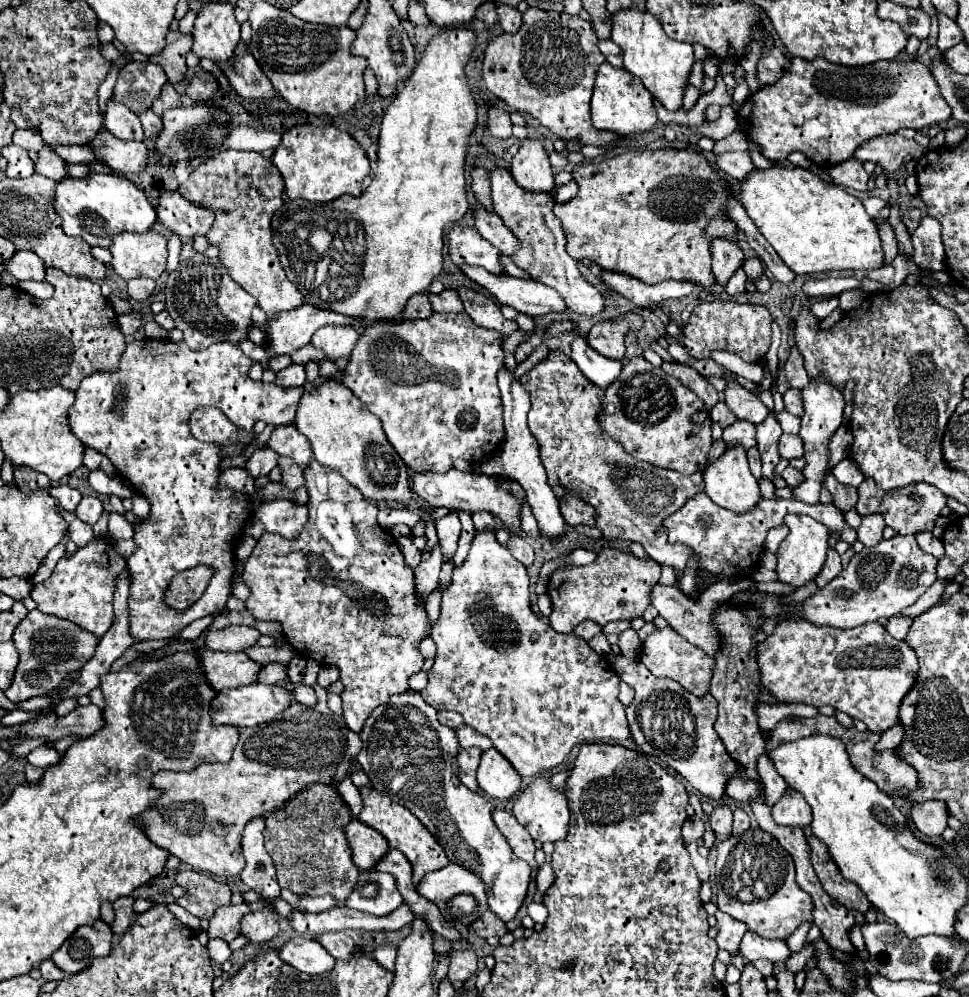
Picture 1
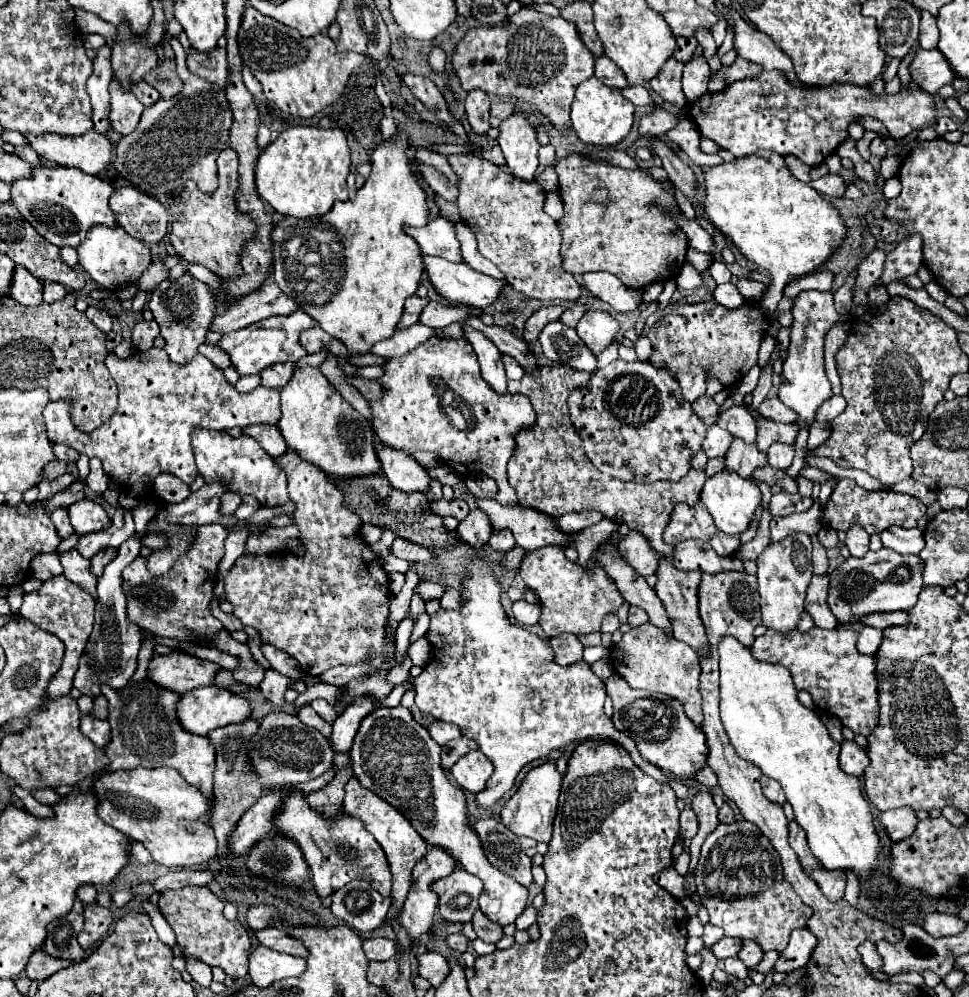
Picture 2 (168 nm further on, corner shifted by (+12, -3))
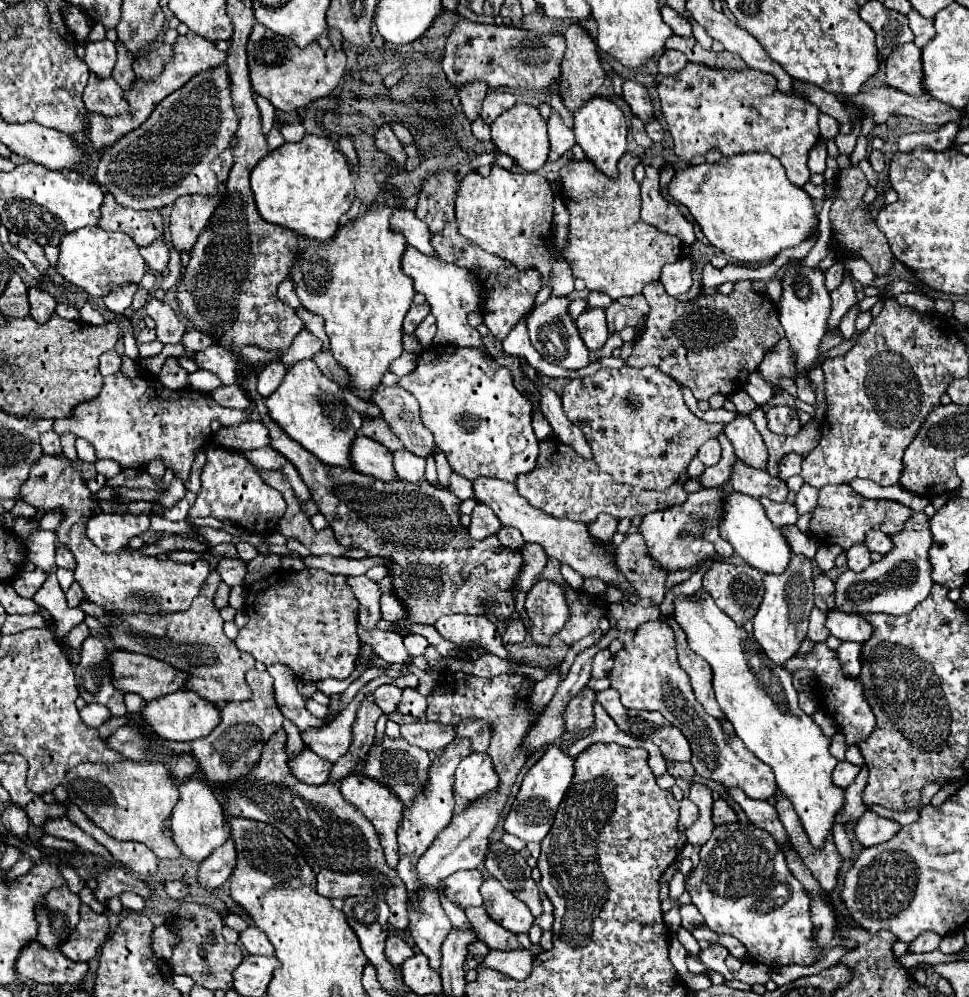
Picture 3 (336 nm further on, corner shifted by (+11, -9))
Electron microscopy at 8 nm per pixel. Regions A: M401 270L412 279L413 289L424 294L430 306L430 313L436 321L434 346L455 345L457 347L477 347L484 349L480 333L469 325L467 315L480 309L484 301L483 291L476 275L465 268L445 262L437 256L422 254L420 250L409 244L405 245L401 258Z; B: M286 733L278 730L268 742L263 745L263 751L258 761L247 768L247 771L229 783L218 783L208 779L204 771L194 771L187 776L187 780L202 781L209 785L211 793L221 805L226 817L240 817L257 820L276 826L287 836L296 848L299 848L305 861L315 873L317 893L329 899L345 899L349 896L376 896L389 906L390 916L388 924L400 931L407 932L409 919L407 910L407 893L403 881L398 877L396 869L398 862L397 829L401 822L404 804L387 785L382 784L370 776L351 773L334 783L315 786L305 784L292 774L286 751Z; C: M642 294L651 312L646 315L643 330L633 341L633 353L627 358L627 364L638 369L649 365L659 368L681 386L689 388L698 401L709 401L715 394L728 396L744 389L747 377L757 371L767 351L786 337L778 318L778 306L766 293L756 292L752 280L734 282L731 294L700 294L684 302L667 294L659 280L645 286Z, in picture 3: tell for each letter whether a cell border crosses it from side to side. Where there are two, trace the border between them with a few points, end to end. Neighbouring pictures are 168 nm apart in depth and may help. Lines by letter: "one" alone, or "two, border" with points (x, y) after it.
A: one
B: two, border (338, 783), (340, 793), (372, 825), (382, 845), (385, 860), (395, 868)
C: one

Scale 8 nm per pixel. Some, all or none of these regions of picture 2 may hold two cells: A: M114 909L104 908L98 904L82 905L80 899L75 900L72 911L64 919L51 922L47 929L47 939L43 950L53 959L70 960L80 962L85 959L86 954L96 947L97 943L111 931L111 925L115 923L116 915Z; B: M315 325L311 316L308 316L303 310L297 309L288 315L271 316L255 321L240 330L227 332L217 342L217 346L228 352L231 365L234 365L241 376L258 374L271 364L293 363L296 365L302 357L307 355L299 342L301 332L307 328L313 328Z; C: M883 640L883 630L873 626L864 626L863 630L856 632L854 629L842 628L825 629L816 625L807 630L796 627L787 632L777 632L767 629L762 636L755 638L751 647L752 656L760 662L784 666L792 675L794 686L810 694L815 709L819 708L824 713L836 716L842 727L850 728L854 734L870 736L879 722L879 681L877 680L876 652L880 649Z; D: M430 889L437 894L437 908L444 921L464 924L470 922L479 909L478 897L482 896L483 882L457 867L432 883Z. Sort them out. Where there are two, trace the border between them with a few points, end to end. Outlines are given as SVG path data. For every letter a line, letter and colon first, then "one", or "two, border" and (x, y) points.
A: two, border (86, 906), (83, 909), (83, 928), (76, 938), (86, 953)
B: one
C: two, border (859, 632), (856, 642), (858, 650), (874, 655)
D: one

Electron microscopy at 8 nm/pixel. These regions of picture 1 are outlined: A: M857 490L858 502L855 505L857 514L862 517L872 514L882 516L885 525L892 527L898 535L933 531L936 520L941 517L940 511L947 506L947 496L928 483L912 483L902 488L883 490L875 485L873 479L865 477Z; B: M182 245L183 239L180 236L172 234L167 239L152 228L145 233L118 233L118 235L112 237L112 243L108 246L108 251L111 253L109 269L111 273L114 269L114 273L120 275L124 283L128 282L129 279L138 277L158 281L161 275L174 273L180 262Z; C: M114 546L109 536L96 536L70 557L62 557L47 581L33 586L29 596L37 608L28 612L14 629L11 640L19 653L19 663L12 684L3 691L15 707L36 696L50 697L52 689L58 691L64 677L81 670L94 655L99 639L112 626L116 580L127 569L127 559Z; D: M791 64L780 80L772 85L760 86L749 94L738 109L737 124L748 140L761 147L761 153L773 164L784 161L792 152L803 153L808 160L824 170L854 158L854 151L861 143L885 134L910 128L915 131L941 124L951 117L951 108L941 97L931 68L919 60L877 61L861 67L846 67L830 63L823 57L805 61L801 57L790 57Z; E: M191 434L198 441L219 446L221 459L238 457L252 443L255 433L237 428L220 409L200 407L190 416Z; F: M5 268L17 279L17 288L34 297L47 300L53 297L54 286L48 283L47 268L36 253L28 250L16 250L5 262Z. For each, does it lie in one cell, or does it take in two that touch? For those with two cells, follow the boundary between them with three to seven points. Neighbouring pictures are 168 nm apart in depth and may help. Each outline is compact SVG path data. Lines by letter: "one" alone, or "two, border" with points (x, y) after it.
A: one
B: two, border (167, 239), (166, 248), (168, 255), (164, 268), (165, 273)
C: two, border (36, 608), (46, 614), (71, 620), (76, 625), (89, 631), (98, 640)
D: one
E: one
F: two, border (46, 279), (40, 281), (27, 279), (19, 282)

